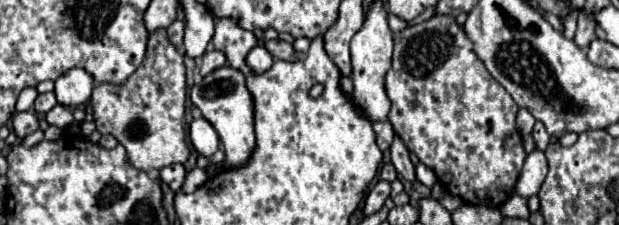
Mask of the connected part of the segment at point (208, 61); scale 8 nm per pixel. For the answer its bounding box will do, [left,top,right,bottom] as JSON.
[200,49,226,77]

